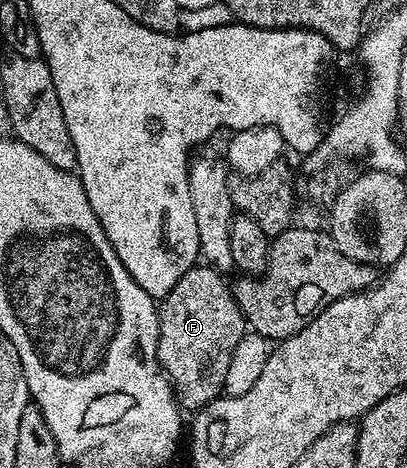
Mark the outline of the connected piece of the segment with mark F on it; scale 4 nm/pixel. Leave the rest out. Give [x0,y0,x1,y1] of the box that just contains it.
[157,264,247,412]

